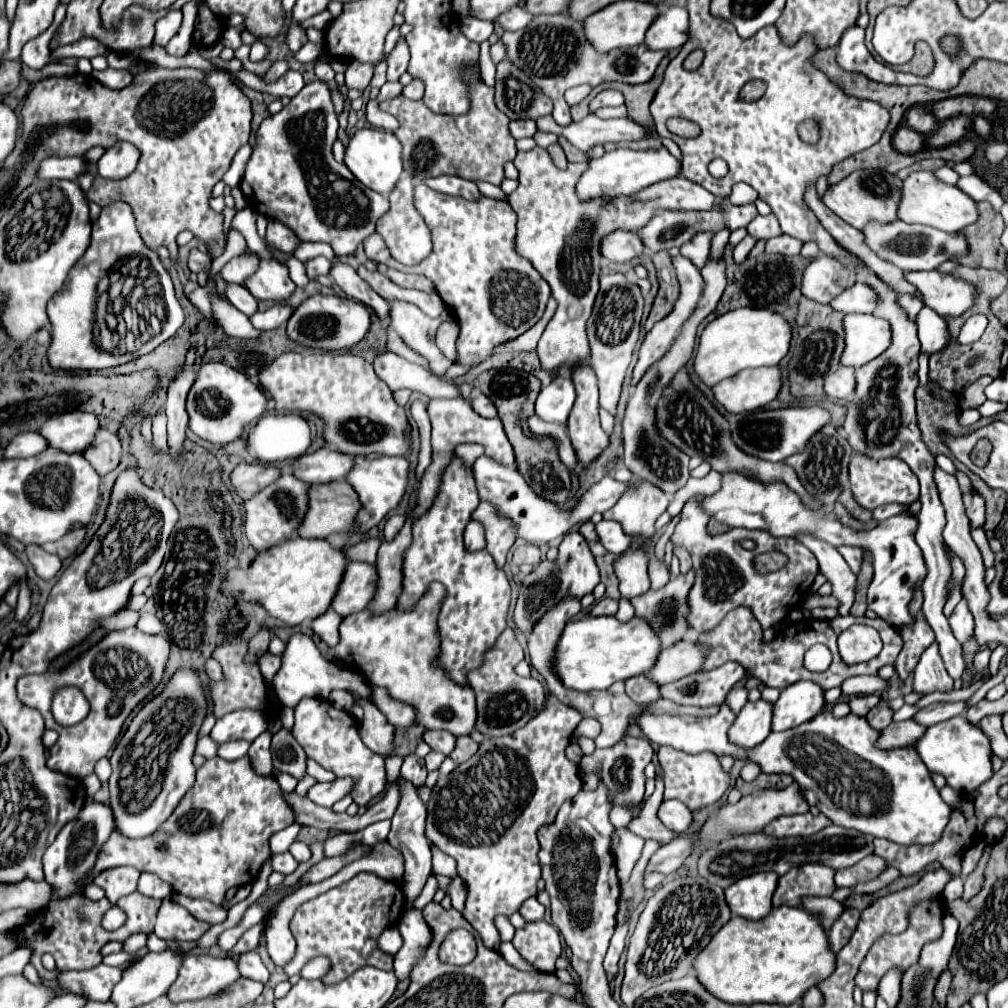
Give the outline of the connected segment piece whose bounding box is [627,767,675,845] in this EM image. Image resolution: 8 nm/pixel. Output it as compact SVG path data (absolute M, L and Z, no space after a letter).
M663 767L659 771L659 775L655 777L657 781L657 789L655 793L643 803L643 809L641 809L641 815L637 819L633 819L627 829L639 837L643 837L645 841L647 839L655 839L657 843L661 845L667 845L671 841L671 835L675 835L671 829L663 827L663 823L659 823L659 817L657 817L657 809L659 805L663 803Z

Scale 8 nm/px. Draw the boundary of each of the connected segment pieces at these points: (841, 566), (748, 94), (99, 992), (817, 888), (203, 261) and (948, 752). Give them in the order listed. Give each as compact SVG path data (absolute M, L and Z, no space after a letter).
M797 535L795 539L801 541L817 557L819 571L833 585L833 595L841 603L839 613L849 615L849 609L851 609L853 597L855 597L857 577L851 573L845 559L839 555L839 551L835 547L831 547L829 543L823 543L821 539L815 539L815 535L803 535L803 539L799 539L799 535Z
M751 81L751 83L747 83L743 89L741 89L741 99L743 101L755 101L755 99L759 99L761 95L765 93L765 83L763 81Z
M103 963L89 971L64 971L59 975L59 983L73 993L83 993L95 1001L107 1001L111 989L123 975L123 967L110 967Z
M805 863L791 867L789 873L779 877L777 891L773 895L773 907L801 907L803 895L831 895L835 891L833 875L835 869L821 863Z
M191 249L189 253L189 269L193 273L209 273L211 271L211 255L203 253L199 249Z
M965 715L929 727L927 733L915 743L915 749L919 751L927 769L941 773L947 779L947 785L951 785L955 791L971 791L985 783L987 779L991 779L993 775L991 743L983 729L967 721Z

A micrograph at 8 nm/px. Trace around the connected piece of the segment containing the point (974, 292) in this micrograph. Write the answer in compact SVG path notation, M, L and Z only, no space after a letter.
M921 271L907 273L905 279L921 291L925 305L937 311L941 317L961 317L975 305L979 295L977 285L965 279L955 279L951 273Z

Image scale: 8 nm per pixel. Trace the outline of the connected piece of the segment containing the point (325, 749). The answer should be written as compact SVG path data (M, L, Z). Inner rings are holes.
M305 697L295 707L295 725L293 735L305 749L307 757L317 761L323 769L333 771L337 777L351 777L355 779L355 787L351 789L351 797L357 805L367 805L371 799L381 795L387 787L385 775L385 759L371 749L359 737L357 721L341 709L335 709L325 699L309 699Z

